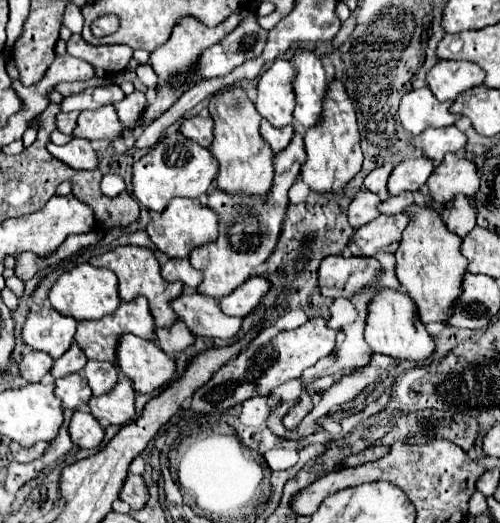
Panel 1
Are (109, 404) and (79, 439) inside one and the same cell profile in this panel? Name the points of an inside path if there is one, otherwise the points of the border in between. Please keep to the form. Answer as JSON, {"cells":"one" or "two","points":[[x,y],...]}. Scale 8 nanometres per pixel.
{"cells":"two","points":[[87,410],[91,412],[91,414],[101,423],[101,426],[105,428]]}

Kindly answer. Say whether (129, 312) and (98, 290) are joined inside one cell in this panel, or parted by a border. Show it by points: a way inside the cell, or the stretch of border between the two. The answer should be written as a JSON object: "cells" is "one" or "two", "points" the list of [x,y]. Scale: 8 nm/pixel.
{"cells":"two","points":[[77,322],[99,321],[103,320],[104,317],[112,316],[120,308],[121,301]]}

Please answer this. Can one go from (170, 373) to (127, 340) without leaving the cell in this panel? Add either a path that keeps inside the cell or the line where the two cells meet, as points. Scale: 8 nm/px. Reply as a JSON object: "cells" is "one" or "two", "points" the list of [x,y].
{"cells":"one","points":[[154,378]]}

